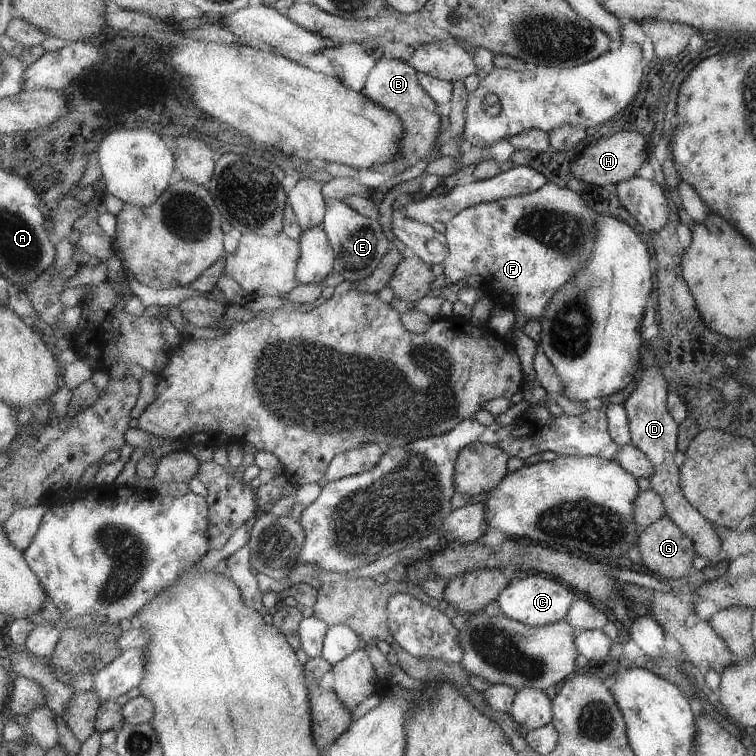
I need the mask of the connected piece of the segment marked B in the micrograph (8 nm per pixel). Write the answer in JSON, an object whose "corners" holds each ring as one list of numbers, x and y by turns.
{"corners":[[382,56,369,72,367,84,364,85,361,92,367,98,379,103,379,106,398,114,406,128,406,137,403,137,400,142,400,157,382,165,373,165,370,168,371,172,382,172,387,176,397,176,397,174,409,170,411,166,419,164,421,160,429,163,441,156,437,142,439,142,439,134,441,134,443,116,439,114,438,102,435,102,435,99,427,94,427,91,421,86,419,82,420,74,409,63,389,59,385,56]]}

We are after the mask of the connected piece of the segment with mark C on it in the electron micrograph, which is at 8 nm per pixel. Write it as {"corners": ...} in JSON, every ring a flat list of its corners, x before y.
{"corners":[[527,574,516,576,511,584,503,590,497,600,500,612,512,619,531,626,545,626,568,620,572,604,579,598,564,583,551,580,549,576]]}

